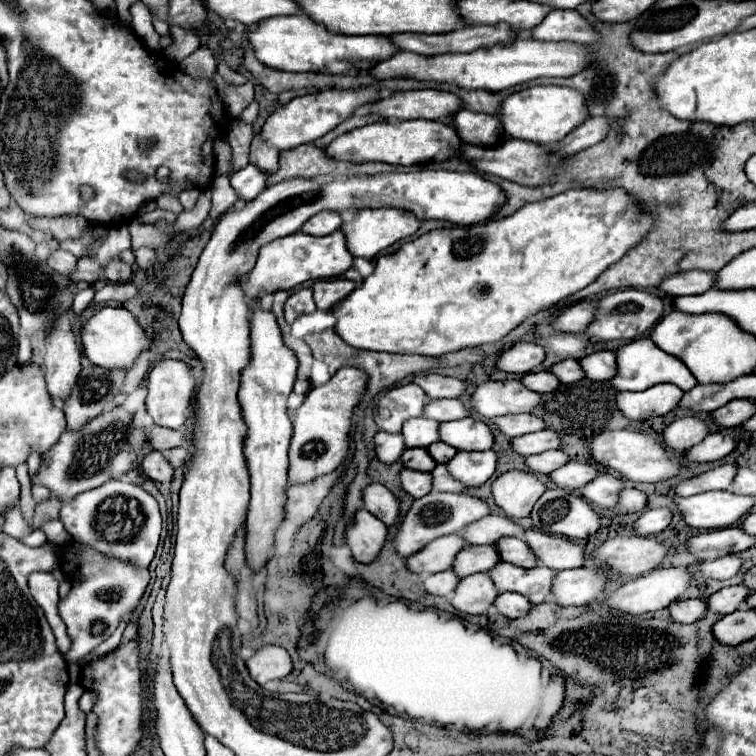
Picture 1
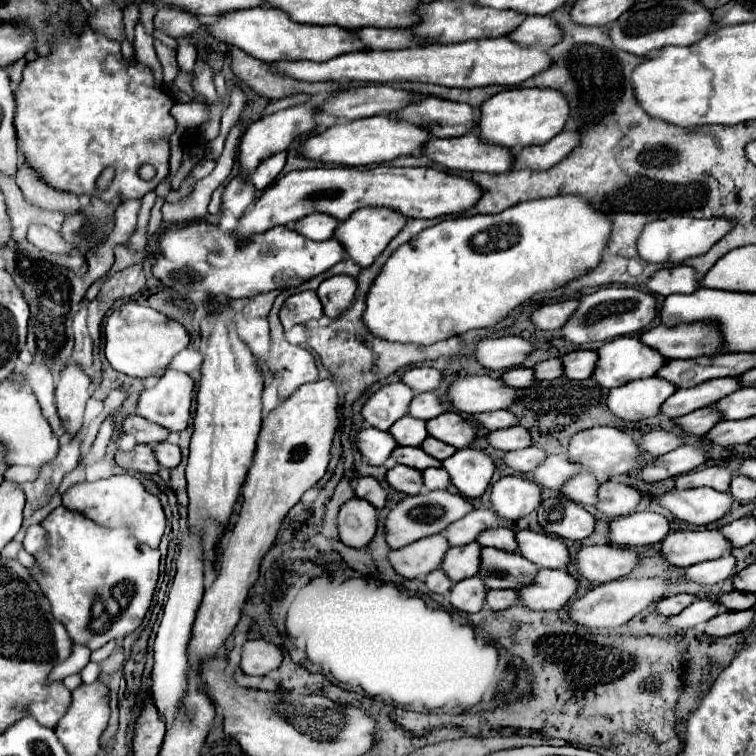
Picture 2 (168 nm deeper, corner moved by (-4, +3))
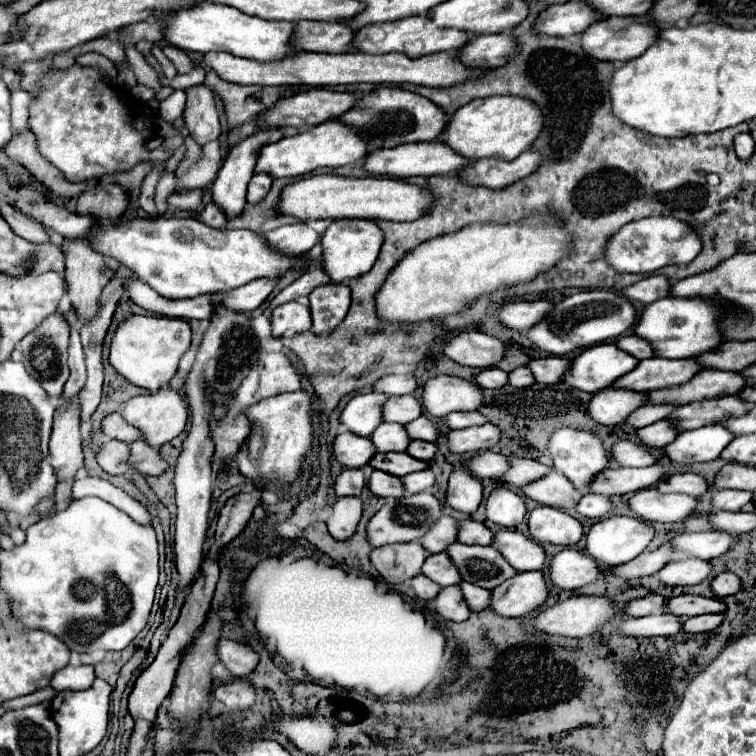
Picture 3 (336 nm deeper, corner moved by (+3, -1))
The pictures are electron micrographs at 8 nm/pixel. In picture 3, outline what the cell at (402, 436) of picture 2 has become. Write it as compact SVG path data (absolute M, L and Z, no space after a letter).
M381 422L381 426L375 428L375 432L369 436L369 440L375 444L377 452L403 452L407 448L409 436L403 426Z

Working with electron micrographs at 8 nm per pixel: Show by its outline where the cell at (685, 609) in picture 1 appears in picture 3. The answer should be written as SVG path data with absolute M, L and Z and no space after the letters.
M649 594L649 596L643 596L643 598L635 598L635 600L629 600L623 608L623 612L627 616L649 616L649 614L659 614L665 610L665 602L667 598L659 596L659 594Z

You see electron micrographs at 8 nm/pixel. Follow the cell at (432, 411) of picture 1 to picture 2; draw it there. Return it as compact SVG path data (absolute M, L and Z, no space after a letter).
M424 392L414 396L414 400L410 402L410 416L414 418L422 418L422 420L430 420L436 418L438 414L446 412L444 404L440 402L436 392Z

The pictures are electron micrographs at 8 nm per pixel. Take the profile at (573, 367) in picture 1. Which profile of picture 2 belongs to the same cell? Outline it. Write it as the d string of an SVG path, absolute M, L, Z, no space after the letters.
M560 358L544 360L538 366L534 366L534 372L536 372L536 378L538 380L554 380L554 378L560 378L560 376L564 376L562 360Z

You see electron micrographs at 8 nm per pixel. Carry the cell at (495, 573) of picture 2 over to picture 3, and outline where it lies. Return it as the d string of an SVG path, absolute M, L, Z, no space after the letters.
M453 542L445 552L457 566L461 578L481 588L493 590L507 578L515 576L515 570L493 546Z

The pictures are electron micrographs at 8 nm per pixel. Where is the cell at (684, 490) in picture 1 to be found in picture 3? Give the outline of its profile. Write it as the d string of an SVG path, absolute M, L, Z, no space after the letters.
M685 472L685 474L673 474L665 480L659 480L655 488L659 492L681 492L681 494L689 494L697 498L707 490L707 482L699 474Z

